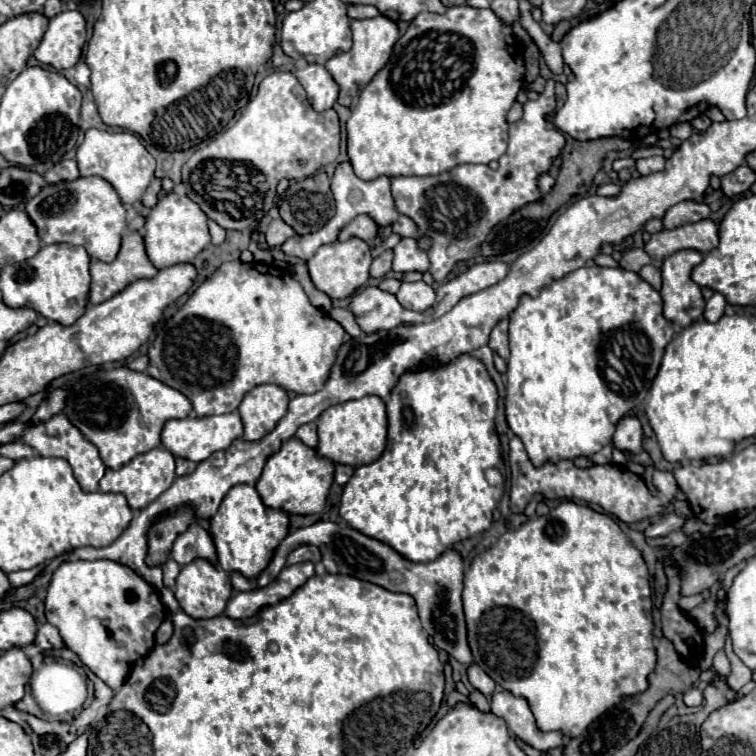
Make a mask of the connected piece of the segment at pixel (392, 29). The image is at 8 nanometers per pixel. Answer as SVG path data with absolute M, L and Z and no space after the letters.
M378 15L372 19L362 19L362 21L352 21L352 39L354 45L350 51L332 57L326 63L326 69L330 71L330 75L334 77L334 81L340 87L340 95L338 95L338 103L354 109L356 107L356 99L360 97L362 87L366 87L366 83L370 83L370 79L374 79L374 75L388 63L390 59L390 51L394 47L394 43L400 37L400 29L392 19L386 19L386 15Z

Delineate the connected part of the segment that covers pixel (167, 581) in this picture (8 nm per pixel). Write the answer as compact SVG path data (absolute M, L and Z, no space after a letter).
M168 559L168 561L162 565L162 571L164 571L164 585L170 587L170 589L174 589L174 581L176 581L176 577L178 577L178 573L180 573L180 565L174 563L174 559Z

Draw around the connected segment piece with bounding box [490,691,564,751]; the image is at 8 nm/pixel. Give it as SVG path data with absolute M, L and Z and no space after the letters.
M500 691L492 695L492 713L498 715L500 719L506 719L506 725L510 727L510 733L514 737L518 737L520 741L528 743L530 747L538 749L538 751L548 751L554 747L560 747L564 743L562 733L558 731L550 731L550 733L542 733L536 723L534 723L534 715L526 703L526 699L522 697L514 697L508 691Z

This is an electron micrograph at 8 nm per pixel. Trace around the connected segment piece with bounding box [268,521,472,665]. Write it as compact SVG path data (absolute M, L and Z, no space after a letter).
M318 521L310 527L302 527L294 533L290 533L278 545L278 549L268 565L268 573L272 577L276 577L280 573L280 569L286 565L288 553L300 545L316 545L324 553L324 565L326 565L328 573L346 573L346 575L376 583L384 589L412 595L418 605L418 615L420 615L422 627L432 637L434 645L438 649L444 649L450 657L454 657L456 661L460 661L464 665L472 663L472 653L470 653L470 647L466 641L466 625L464 625L464 613L462 613L464 561L458 551L448 549L442 557L438 557L436 561L430 561L426 565L414 563L414 561L408 561L406 557L402 557L390 545L364 535L358 529L346 527L346 535L344 535L342 525L332 523L332 521Z

